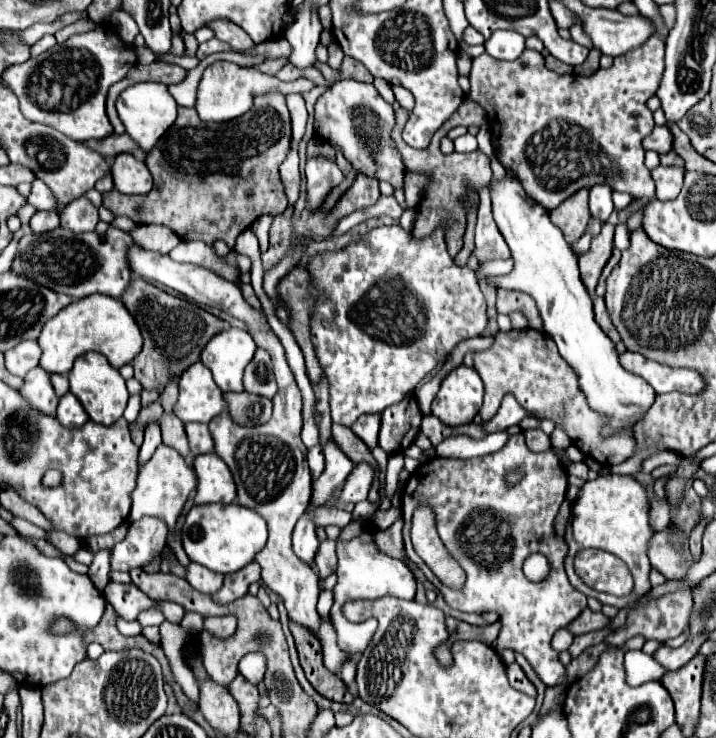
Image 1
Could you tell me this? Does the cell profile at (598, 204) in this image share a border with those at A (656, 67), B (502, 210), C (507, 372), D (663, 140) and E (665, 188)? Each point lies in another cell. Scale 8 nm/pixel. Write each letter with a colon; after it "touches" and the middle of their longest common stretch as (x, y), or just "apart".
A: touches (604, 184)
B: apart
C: apart
D: apart
E: apart

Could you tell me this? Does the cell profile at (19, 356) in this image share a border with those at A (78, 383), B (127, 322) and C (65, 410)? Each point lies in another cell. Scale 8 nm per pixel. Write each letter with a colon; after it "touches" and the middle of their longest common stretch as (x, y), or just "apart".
A: apart
B: touches (41, 351)
C: apart

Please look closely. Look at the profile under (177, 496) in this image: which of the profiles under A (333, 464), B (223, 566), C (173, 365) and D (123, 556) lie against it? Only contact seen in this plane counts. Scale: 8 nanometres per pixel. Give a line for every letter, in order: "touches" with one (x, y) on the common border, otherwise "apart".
A: apart
B: touches (181, 541)
C: apart
D: touches (158, 518)

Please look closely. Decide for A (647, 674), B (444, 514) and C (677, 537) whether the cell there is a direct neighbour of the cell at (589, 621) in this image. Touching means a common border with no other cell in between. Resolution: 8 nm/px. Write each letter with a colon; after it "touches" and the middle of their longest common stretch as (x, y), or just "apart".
A: apart
B: touches (575, 618)
C: apart

